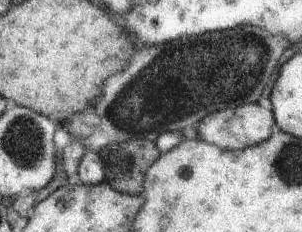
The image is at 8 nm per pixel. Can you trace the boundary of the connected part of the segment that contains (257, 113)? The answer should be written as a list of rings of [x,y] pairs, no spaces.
[[[242,104],[239,106],[228,107],[223,110],[216,110],[210,115],[203,117],[198,123],[196,128],[201,140],[207,144],[215,145],[221,150],[243,150],[263,141],[266,141],[273,133],[275,119],[273,111],[265,109],[256,104]]]

